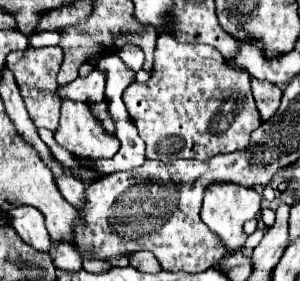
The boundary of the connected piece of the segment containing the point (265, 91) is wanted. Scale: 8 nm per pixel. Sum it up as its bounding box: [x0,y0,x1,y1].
[251,79,283,121]

